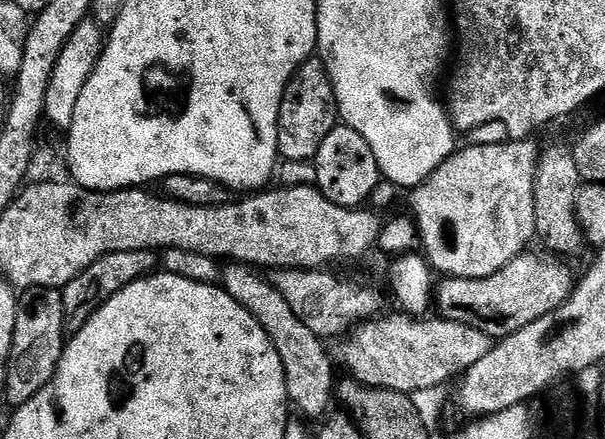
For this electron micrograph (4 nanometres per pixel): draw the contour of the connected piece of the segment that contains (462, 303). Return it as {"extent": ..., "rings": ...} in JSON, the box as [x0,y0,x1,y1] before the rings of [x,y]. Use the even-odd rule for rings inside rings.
{"extent":[433,253,577,341],"rings":[[[524,253],[518,255],[505,269],[493,273],[489,277],[480,279],[448,279],[444,278],[438,284],[437,290],[433,295],[433,303],[437,308],[438,314],[449,321],[457,321],[461,325],[473,325],[473,329],[481,329],[493,341],[498,341],[525,329],[525,325],[533,325],[541,317],[553,313],[562,303],[570,297],[577,284],[577,275],[574,275],[566,267],[562,258],[556,257],[551,253],[543,255],[531,255]]]}

